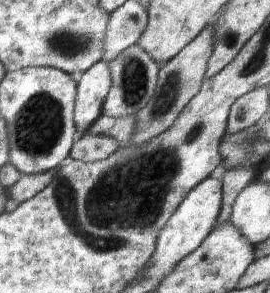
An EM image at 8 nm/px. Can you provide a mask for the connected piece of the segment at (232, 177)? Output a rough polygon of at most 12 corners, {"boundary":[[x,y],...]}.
{"boundary":[[254,168],[225,169],[223,209],[216,225],[229,221],[235,198],[253,181]]}

